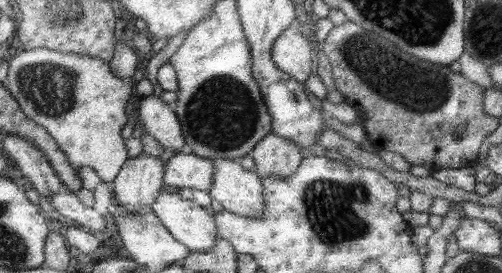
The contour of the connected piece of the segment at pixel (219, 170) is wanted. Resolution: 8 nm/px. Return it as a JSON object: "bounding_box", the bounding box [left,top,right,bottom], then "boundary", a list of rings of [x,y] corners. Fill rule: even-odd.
{"bounding_box":[208,159,264,218],"boundary":[[[216,159],[213,186],[208,194],[224,211],[246,218],[260,218],[264,210],[261,177],[241,168],[238,161]]]}

